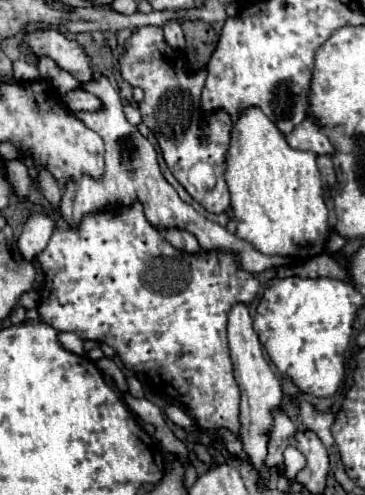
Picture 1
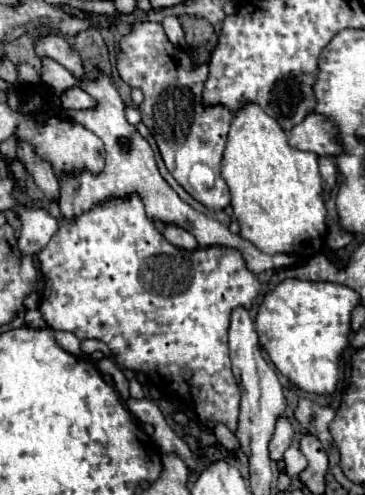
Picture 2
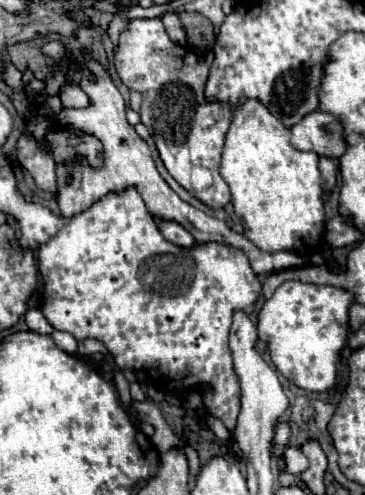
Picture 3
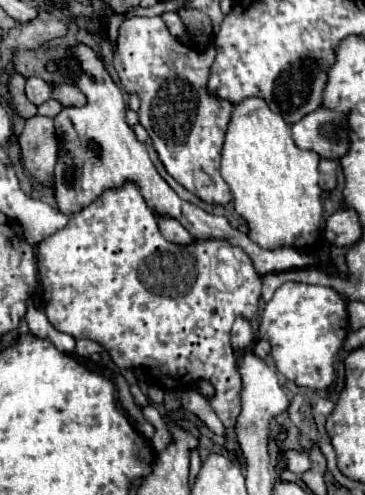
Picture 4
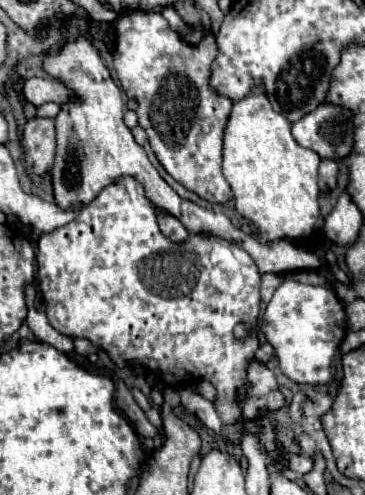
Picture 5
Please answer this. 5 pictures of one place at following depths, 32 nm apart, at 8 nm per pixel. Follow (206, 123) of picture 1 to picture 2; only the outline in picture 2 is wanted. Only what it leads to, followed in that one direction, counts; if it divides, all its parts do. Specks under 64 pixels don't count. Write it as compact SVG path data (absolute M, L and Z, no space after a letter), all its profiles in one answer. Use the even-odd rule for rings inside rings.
M134 22L130 34L122 36L120 40L116 70L130 88L142 90L146 98L140 104L142 122L152 132L168 172L208 210L224 210L230 204L230 190L220 176L220 162L232 112L226 106L204 106L202 88L208 78L208 64L196 66L186 50L172 46L172 42L164 36L160 22ZM198 162L210 166L216 174L216 184L202 194L198 194L188 182L188 172Z

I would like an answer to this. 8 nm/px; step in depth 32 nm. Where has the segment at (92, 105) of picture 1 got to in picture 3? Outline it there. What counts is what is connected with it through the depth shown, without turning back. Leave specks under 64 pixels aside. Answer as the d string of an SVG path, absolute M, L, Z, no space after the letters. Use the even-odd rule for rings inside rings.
M64 84L62 88L60 88L60 100L62 100L62 104L64 106L80 106L80 108L84 108L84 106L88 106L88 96L80 90L80 86L76 86L76 84Z

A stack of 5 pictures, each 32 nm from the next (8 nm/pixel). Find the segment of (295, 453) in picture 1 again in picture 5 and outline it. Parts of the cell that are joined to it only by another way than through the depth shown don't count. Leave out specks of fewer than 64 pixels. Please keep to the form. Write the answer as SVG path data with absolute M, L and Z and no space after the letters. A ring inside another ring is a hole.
M290 454L288 466L290 466L294 472L298 472L298 474L308 474L308 472L312 470L314 462L312 462L312 458L302 456L302 454Z

